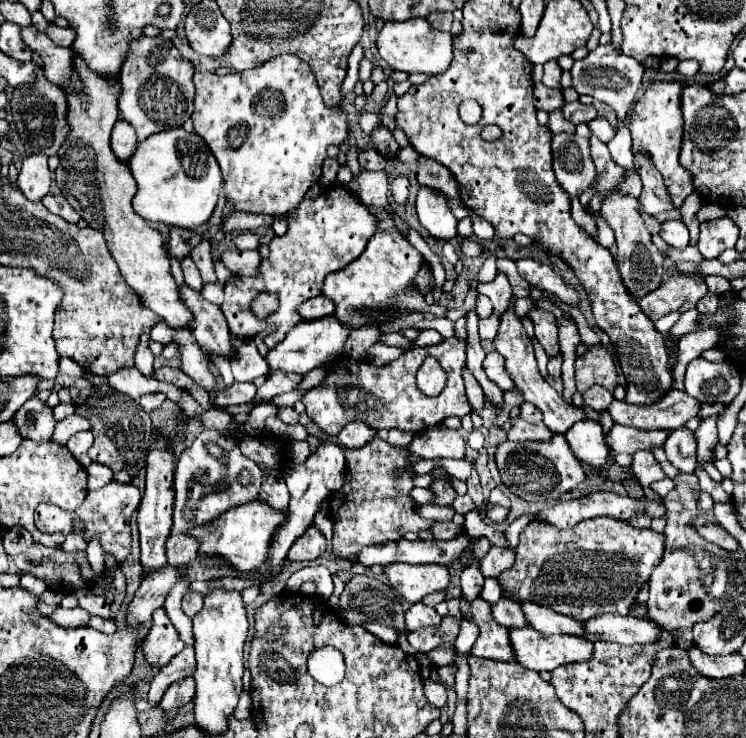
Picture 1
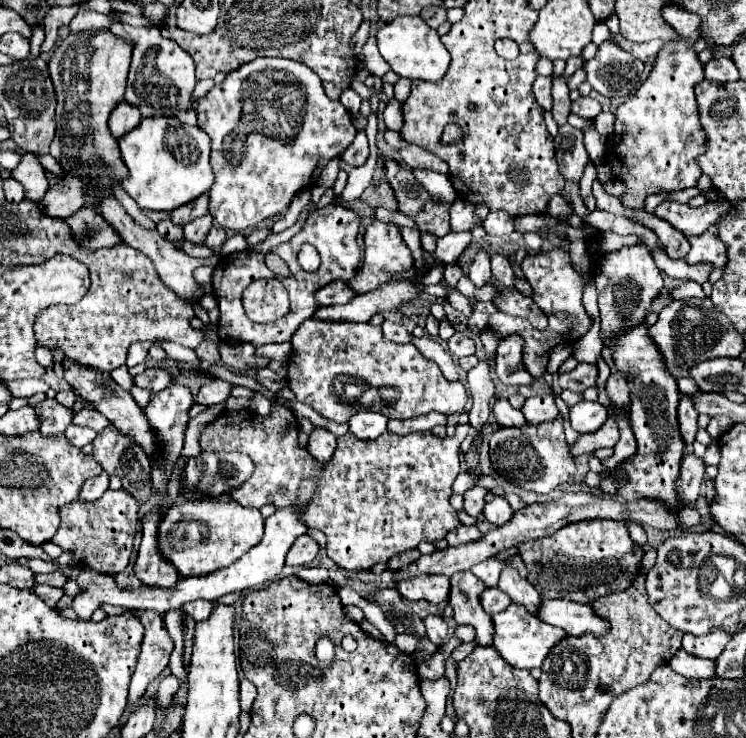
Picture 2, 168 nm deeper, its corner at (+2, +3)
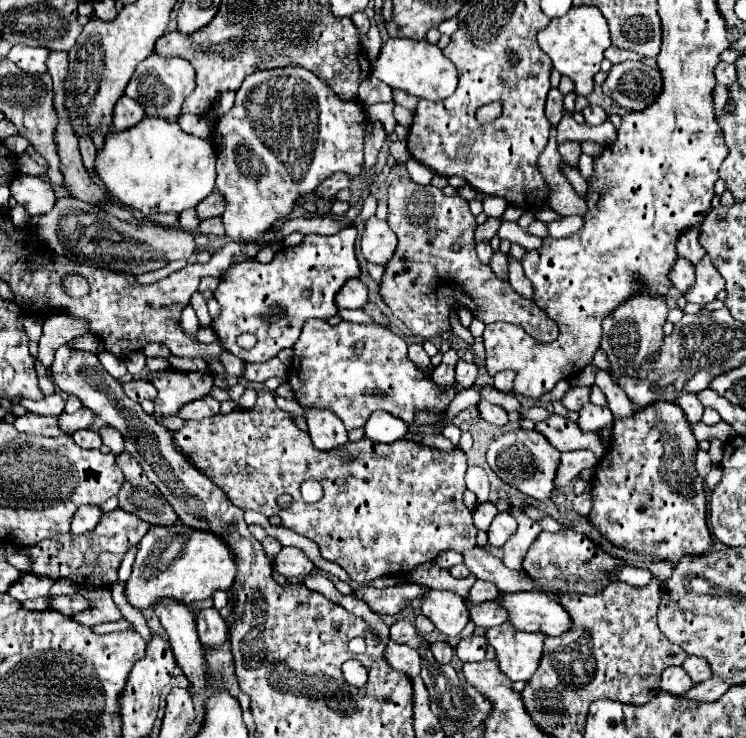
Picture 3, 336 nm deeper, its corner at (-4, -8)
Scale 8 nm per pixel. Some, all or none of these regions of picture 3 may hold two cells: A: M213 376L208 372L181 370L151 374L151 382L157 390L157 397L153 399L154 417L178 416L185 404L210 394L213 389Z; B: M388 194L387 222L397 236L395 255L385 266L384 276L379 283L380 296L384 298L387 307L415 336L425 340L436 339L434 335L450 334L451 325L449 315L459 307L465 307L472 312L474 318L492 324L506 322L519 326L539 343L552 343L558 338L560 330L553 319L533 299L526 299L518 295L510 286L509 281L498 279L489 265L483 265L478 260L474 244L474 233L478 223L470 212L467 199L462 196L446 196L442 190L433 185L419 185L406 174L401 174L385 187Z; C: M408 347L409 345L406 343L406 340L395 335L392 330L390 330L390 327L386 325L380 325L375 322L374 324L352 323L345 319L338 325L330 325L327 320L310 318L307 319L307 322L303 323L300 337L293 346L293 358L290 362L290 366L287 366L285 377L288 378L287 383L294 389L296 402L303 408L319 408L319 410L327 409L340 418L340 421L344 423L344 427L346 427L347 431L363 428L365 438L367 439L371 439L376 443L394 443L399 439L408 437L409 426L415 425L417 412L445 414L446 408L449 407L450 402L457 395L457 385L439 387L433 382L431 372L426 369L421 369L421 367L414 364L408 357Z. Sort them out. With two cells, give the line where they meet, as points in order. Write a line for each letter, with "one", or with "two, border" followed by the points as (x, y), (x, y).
A: one
B: one
C: two, border (408, 426), (394, 414), (390, 414), (385, 410), (376, 410), (367, 419), (363, 428)

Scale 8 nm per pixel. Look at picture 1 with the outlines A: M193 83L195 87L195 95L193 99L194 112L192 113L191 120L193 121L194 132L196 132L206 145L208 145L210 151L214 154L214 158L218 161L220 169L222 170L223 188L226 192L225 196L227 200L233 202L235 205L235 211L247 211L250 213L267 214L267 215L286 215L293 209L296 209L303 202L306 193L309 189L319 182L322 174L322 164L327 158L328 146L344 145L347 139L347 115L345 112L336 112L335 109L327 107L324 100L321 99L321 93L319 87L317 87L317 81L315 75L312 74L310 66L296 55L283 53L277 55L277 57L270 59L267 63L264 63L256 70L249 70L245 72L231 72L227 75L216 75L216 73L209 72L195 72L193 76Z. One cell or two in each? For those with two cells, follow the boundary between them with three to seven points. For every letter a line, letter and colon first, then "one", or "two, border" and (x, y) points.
A: one

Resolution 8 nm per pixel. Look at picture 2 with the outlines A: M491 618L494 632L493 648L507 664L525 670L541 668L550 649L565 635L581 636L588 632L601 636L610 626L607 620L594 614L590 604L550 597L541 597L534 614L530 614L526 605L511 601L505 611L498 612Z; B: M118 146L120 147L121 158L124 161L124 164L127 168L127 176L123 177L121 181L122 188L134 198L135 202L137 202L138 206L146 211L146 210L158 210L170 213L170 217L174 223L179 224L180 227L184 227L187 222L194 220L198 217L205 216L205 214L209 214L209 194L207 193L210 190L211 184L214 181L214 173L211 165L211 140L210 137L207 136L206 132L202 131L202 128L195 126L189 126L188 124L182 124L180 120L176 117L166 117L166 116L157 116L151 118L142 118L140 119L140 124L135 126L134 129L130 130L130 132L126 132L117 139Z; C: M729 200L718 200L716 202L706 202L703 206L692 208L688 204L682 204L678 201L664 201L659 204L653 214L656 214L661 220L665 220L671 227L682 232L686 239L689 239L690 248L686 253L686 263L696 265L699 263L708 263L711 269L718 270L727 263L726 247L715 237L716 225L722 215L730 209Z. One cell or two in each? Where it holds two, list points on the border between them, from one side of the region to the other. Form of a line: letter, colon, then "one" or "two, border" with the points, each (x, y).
A: two, border (534, 613), (543, 622), (560, 627), (566, 634)
B: two, border (206, 193), (202, 193), (176, 207), (170, 213)
C: two, border (715, 226), (710, 225), (700, 234), (692, 235), (688, 238)

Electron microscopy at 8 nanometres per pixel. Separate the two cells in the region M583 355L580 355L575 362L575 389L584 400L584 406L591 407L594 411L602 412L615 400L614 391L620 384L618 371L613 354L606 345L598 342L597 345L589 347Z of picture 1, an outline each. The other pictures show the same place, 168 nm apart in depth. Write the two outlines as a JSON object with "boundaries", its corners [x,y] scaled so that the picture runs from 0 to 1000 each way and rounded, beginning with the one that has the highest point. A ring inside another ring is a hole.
{"boundaries":[[[[806,463],[787,474],[771,491],[771,527],[783,534],[791,524],[803,523],[823,533],[832,520],[822,480]]],[[[794,523],[783,534],[779,534],[783,550],[792,551],[796,557],[807,558],[824,542],[823,535],[810,524]]]]}

